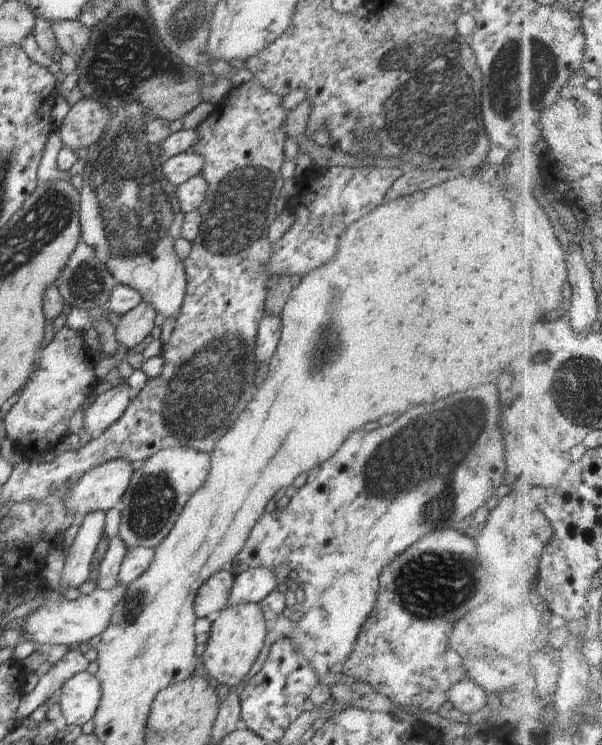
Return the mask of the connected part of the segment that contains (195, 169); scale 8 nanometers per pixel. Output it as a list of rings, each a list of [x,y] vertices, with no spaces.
[[[190,150],[164,160],[159,170],[159,177],[166,178],[172,184],[180,186],[193,176],[200,175],[203,164],[204,159]]]

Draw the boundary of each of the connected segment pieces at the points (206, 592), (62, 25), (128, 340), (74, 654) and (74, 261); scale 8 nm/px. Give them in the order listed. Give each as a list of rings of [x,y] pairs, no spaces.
[[[224,568],[213,574],[197,590],[193,609],[197,617],[207,617],[213,612],[226,608],[227,597],[230,594],[235,576],[230,569]]]
[[[79,20],[56,21],[52,26],[57,45],[62,48],[65,54],[79,60],[88,46],[90,29]]]
[[[143,300],[137,307],[120,317],[115,328],[117,342],[122,343],[129,350],[142,341],[148,341],[156,315],[156,309]]]
[[[70,649],[64,654],[56,664],[51,666],[48,672],[39,677],[34,690],[21,698],[17,710],[17,717],[20,722],[26,717],[33,717],[39,706],[56,695],[69,678],[72,678],[76,673],[86,671],[88,664],[88,659],[78,649]]]
[[[79,242],[70,255],[66,266],[61,270],[56,280],[56,287],[65,300],[67,308],[91,311],[96,307],[104,308],[109,302],[111,290],[117,285],[110,271],[98,260],[93,248]]]

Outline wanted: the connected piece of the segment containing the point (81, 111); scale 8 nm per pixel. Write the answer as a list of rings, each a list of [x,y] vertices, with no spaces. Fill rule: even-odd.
[[[83,97],[70,107],[69,112],[58,128],[64,145],[74,152],[89,147],[99,141],[106,128],[109,108],[90,97]]]

